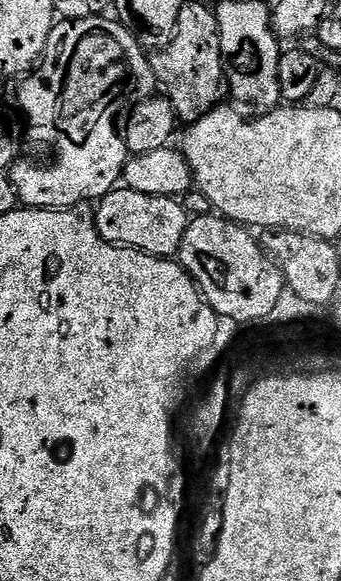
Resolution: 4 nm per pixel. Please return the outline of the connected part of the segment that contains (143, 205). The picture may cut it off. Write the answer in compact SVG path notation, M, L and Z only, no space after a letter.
M116 187L97 202L94 221L98 225L98 233L109 245L139 249L153 257L170 259L181 250L186 228L192 220L182 203L173 197L144 195L140 191Z

